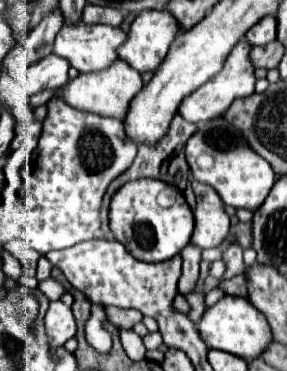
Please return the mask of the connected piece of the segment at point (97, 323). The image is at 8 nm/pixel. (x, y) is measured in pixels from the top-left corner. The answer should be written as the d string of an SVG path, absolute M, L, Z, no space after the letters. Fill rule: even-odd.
M93 304L93 314L89 318L89 322L85 324L87 330L87 342L97 350L99 348L99 332L103 332L103 322L105 322L105 308Z

